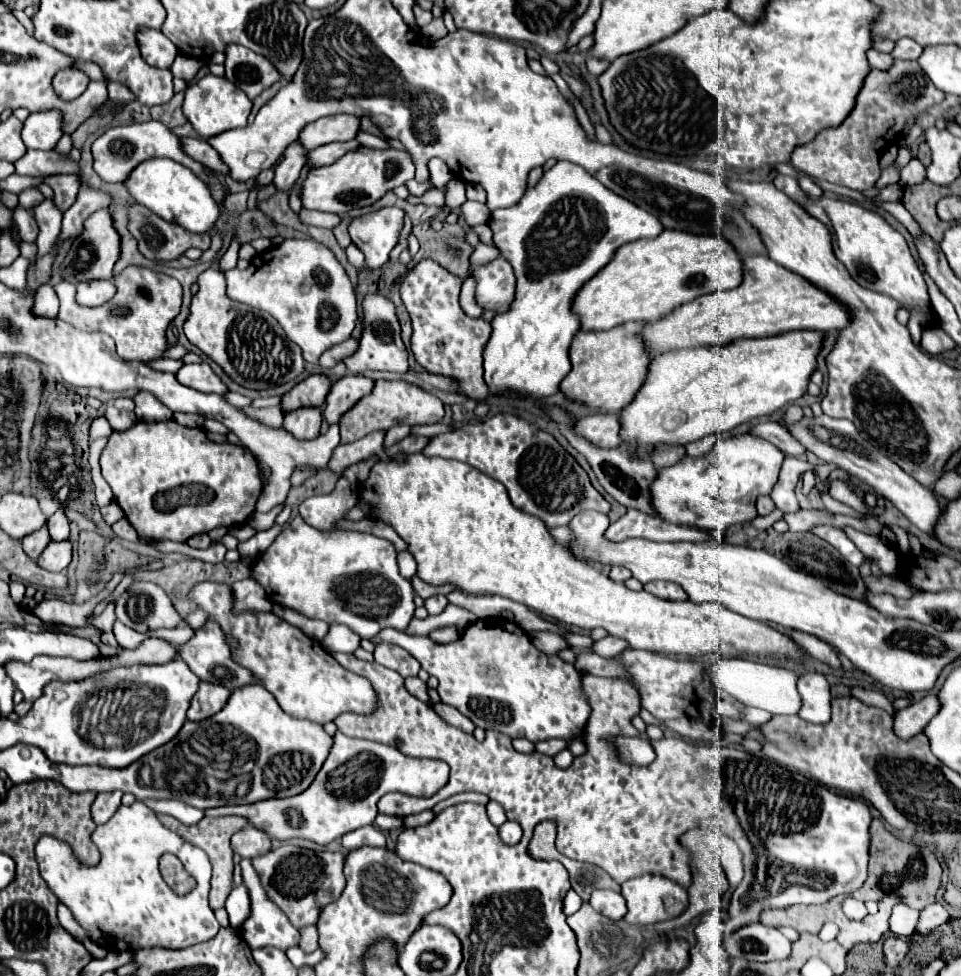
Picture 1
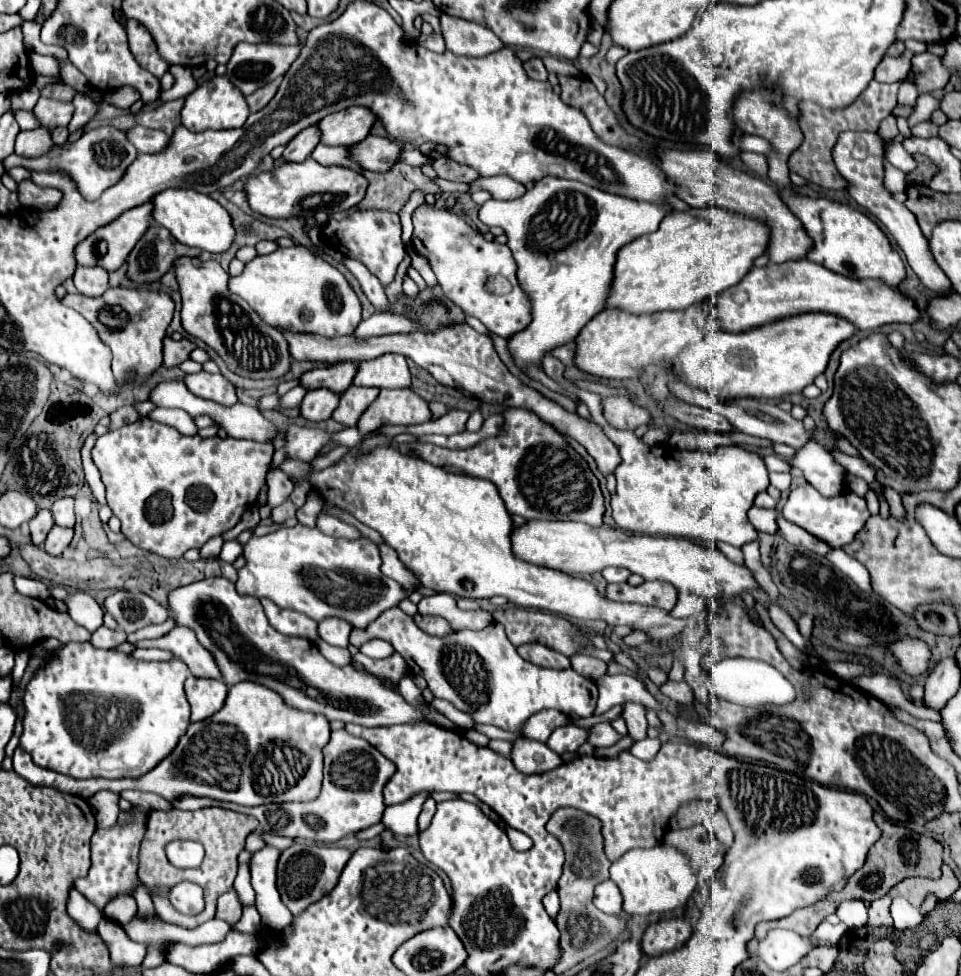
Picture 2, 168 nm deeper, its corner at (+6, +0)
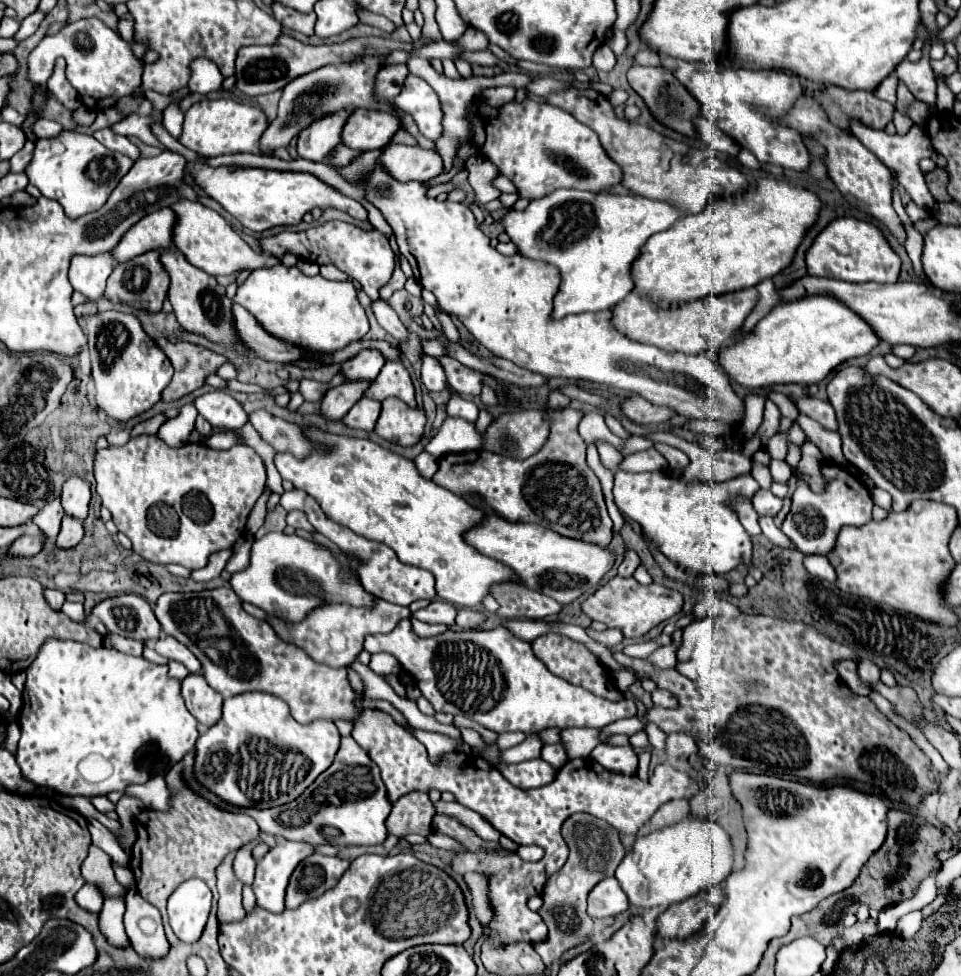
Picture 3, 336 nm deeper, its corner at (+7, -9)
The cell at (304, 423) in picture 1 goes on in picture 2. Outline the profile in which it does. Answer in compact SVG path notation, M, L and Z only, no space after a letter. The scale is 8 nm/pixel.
M319 388L319 390L311 390L305 394L299 406L299 412L309 422L323 422L331 416L337 404L339 404L339 394Z

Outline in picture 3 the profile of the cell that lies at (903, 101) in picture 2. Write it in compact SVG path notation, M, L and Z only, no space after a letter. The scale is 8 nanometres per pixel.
M924 47L924 57L918 63L910 63L908 59L904 59L896 67L894 75L906 83L906 87L918 101L926 103L928 107L936 107L936 79L930 69L928 47Z

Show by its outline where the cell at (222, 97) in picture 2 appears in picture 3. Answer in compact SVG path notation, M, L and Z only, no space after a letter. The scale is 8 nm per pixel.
M202 99L184 113L184 131L178 141L202 157L218 157L226 153L264 155L260 149L260 137L266 127L268 121L258 107L234 99Z

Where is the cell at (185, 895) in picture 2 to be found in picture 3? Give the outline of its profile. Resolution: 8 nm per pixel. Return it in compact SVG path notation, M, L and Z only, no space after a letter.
M184 881L170 899L170 927L180 941L196 943L210 913L212 893L204 881Z

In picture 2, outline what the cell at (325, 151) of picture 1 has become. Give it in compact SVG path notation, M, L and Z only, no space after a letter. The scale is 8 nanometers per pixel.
M367 136L363 142L349 146L349 158L363 170L373 172L389 170L395 164L399 152L401 148L395 142L381 136Z

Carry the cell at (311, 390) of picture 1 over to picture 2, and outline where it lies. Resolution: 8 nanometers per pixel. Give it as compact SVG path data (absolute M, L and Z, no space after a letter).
M339 362L333 366L325 368L315 368L305 372L299 378L299 384L305 390L317 390L317 388L327 388L331 392L343 392L355 376L355 364L353 362Z

